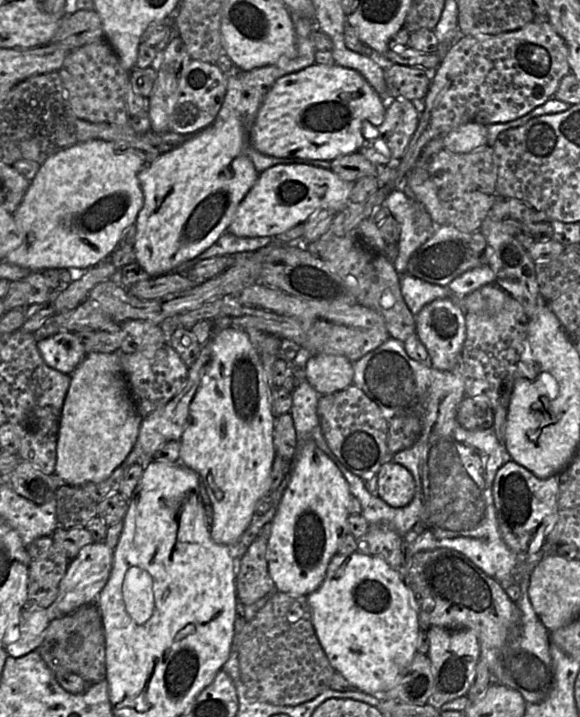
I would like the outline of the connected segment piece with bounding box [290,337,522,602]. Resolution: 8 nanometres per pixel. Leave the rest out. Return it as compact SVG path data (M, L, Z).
M390 337L354 362L353 368L353 384L377 404L387 421L402 415L415 415L421 420L422 431L418 440L410 448L394 454L392 460L412 474L415 482L413 500L402 508L389 506L378 495L370 494L364 480L338 460L326 443L317 415L321 395L306 380L293 391L290 410L299 445L314 441L341 471L351 496L361 503L361 515L369 525L386 524L397 532L411 556L438 548L457 551L498 581L509 598L516 602L520 587L515 582L515 569L522 557L512 552L501 537L492 494L497 471L512 457L498 441L493 427L469 431L458 423L457 409L466 396L460 363L451 371L418 363L408 356L403 342Z

